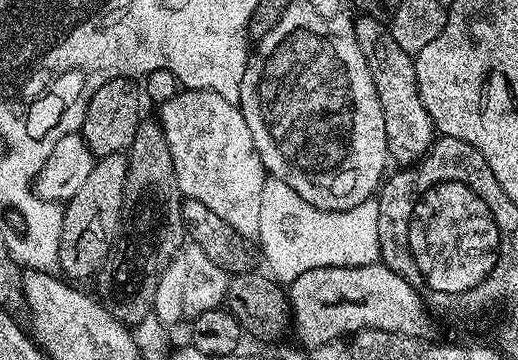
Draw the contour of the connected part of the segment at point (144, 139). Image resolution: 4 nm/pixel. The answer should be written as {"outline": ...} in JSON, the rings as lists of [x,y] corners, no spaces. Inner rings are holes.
{"outline":[[[142,119],[127,155],[129,169],[121,224],[109,249],[109,256],[96,273],[95,296],[119,323],[136,326],[150,319],[153,288],[159,286],[163,270],[182,251],[187,237],[181,213],[183,197],[175,178],[171,150],[167,146],[165,131],[156,119]]]}

